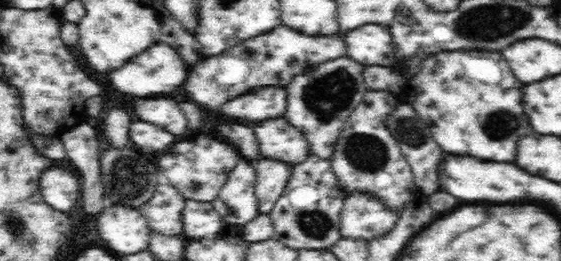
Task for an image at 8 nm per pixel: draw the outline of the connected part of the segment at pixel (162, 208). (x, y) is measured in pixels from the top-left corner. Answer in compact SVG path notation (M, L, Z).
M162 179L157 184L153 196L146 202L143 214L147 217L150 229L165 235L182 235L183 210L187 197L179 194L179 189Z

